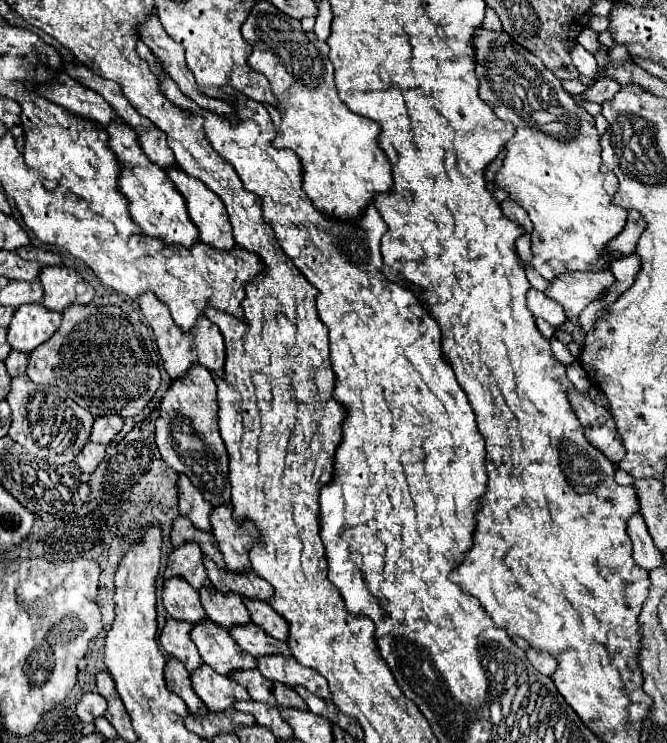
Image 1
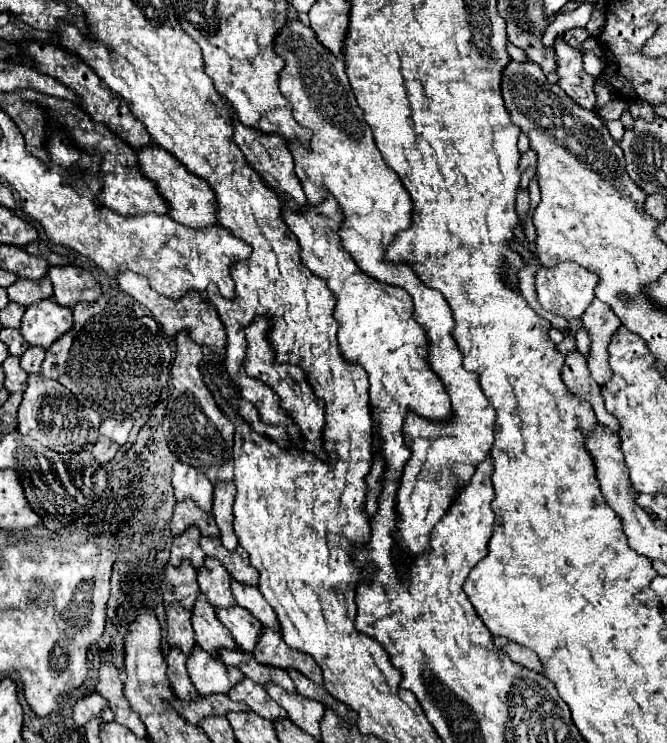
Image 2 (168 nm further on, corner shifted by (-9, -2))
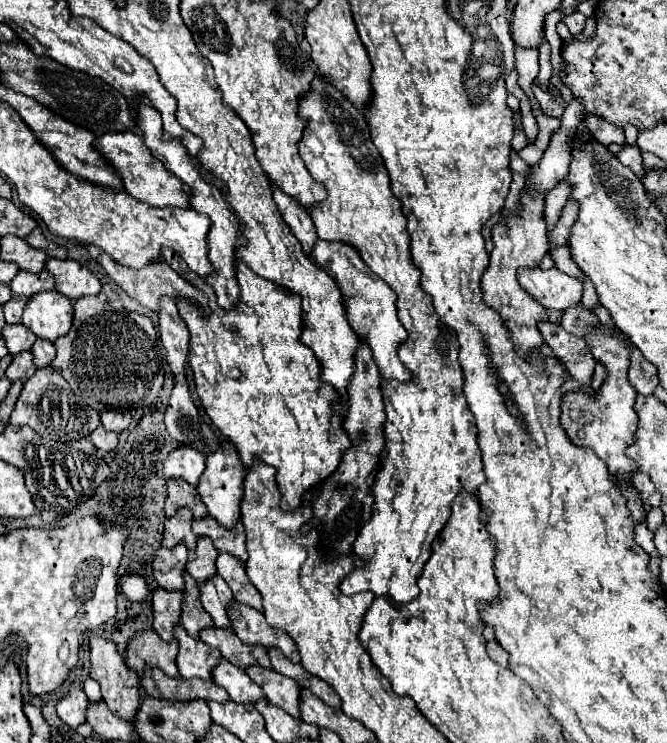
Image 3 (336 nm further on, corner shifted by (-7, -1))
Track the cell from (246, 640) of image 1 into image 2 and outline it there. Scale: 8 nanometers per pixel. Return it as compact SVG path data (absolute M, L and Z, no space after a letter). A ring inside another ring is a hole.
M232 604L228 608L214 608L218 620L230 630L232 638L240 648L252 652L256 646L256 636L260 634L260 622L242 606Z

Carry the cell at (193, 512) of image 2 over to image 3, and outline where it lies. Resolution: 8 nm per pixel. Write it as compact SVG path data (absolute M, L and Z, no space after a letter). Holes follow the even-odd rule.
M168 479L168 497L166 497L166 517L170 519L178 509L188 507L194 513L194 519L204 519L208 515L206 505L198 499L196 487L184 479Z

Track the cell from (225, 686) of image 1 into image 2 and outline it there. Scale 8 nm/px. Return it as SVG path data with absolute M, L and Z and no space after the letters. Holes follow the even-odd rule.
M198 644L192 648L192 654L186 660L186 670L202 696L218 692L226 694L232 688L226 664L220 658L208 656L208 652L204 652Z

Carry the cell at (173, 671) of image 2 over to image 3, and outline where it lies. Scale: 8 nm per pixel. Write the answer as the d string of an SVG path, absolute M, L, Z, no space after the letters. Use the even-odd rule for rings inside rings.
M150 629L130 641L126 651L126 663L128 667L136 669L138 675L142 675L144 667L158 667L170 677L180 677L176 667L176 655L178 643L166 643Z

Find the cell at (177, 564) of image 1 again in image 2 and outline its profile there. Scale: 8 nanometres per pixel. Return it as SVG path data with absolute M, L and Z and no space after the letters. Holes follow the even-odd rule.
M190 526L188 532L174 536L172 550L170 550L170 562L174 566L178 566L182 558L188 558L192 562L192 566L200 568L200 564L204 562L204 556L206 554L200 548L200 530L196 526Z

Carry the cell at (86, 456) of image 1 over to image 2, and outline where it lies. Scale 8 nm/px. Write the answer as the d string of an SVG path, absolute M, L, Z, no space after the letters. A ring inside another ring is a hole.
M100 436L98 442L96 442L94 448L92 448L92 456L94 456L100 464L110 462L110 460L116 456L116 452L118 452L118 444L112 442L112 440L106 438L106 436Z

